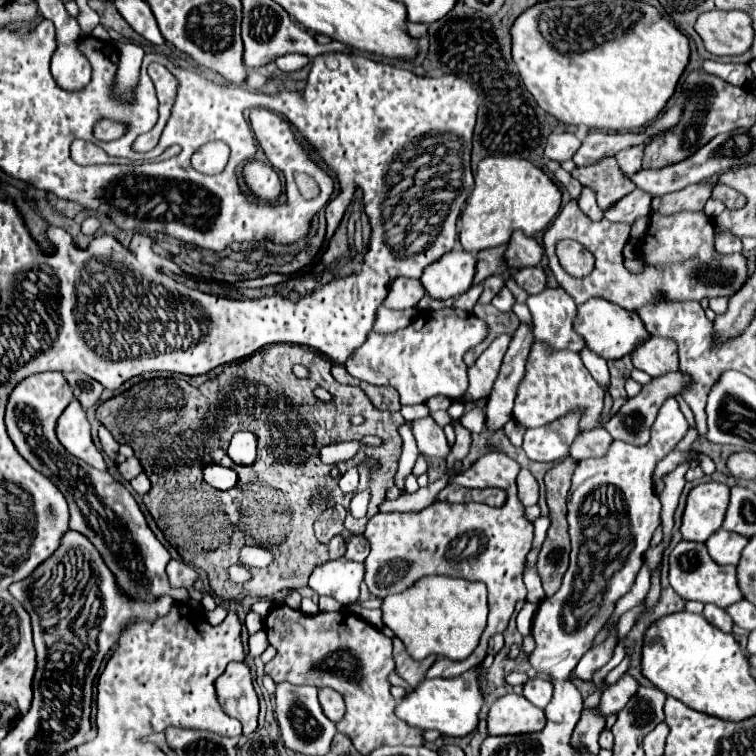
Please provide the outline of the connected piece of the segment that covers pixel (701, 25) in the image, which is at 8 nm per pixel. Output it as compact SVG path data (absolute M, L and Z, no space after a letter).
M710 10L698 16L696 32L708 52L716 56L734 56L748 50L752 44L752 22L740 10Z

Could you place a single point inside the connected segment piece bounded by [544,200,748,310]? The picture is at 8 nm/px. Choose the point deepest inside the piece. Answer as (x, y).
(680, 262)

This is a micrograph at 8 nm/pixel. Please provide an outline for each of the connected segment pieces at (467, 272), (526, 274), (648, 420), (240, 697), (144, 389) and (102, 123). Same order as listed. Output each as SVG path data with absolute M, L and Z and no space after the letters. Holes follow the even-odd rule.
M450 250L422 274L422 284L432 298L444 300L464 294L472 286L476 256L466 250Z
M540 266L534 268L522 268L514 274L516 282L528 292L528 294L538 294L546 288L546 274Z
M670 372L670 374L664 374L664 376L658 376L658 378L652 378L652 382L648 382L646 386L642 386L640 394L630 398L620 410L618 414L606 422L606 430L610 432L610 436L614 440L622 440L622 442L628 442L628 444L634 444L634 446L644 446L648 440L650 440L650 428L654 424L654 418L656 418L656 412L658 408L664 404L666 398L674 398L674 396L680 396L682 390L690 384L690 376L688 374L682 374L682 372Z
M230 662L216 680L216 690L226 714L242 722L242 734L252 734L258 726L258 696L252 686L250 668L244 662Z
M270 344L240 362L232 362L230 366L224 368L220 376L210 378L200 388L190 386L182 378L152 378L102 402L96 410L96 418L114 434L114 438L120 444L128 442L134 448L136 456L140 458L142 468L152 482L150 492L144 494L144 506L154 516L166 540L178 550L184 562L194 564L208 574L210 588L214 590L216 596L224 600L240 600L242 596L268 598L284 588L292 590L292 588L306 586L310 570L314 570L314 566L344 556L346 540L342 536L334 536L330 544L322 544L322 542L316 542L314 528L312 528L314 520L328 506L342 504L348 510L348 504L352 498L352 494L342 494L342 490L338 488L338 482L332 482L330 466L320 462L318 454L322 446L344 442L344 440L362 440L364 436L378 436L382 440L380 446L368 448L368 460L376 462L378 468L356 466L360 472L358 488L360 490L370 488L370 506L368 506L368 514L362 520L356 520L350 514L346 516L346 530L350 530L352 534L364 532L366 522L374 514L378 514L378 506L386 498L386 490L394 486L394 476L398 470L398 460L400 460L400 450L402 450L402 440L398 434L398 426L404 422L402 414L378 410L360 388L338 384L332 378L330 368L332 368L332 360L318 350L304 348L298 344ZM294 364L304 364L310 370L310 378L306 380L296 378L292 372ZM316 386L322 386L328 392L332 392L334 400L332 402L318 400L314 396ZM352 414L362 414L366 422L362 426L354 426L350 422ZM204 422L210 426L208 430L204 428ZM236 430L250 430L258 436L260 452L258 452L256 462L250 466L234 464L230 456L226 454L226 448L222 448L228 444L230 436ZM206 462L234 468L238 472L238 486L226 492L210 488L202 480L202 466ZM246 544L254 544L254 546L270 550L276 556L276 560L268 568L254 568L254 576L248 582L234 584L228 578L228 568L240 562L238 552Z
M100 118L94 126L94 136L102 142L110 142L110 140L118 140L126 134L128 126L124 122L116 122L116 120L108 120L108 118Z

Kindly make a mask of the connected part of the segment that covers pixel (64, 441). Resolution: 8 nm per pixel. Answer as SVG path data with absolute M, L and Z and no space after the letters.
M72 400L68 408L62 412L56 424L56 436L60 444L76 458L88 462L98 470L106 470L104 458L100 450L94 446L90 436L90 422L86 420L86 412L78 400Z

